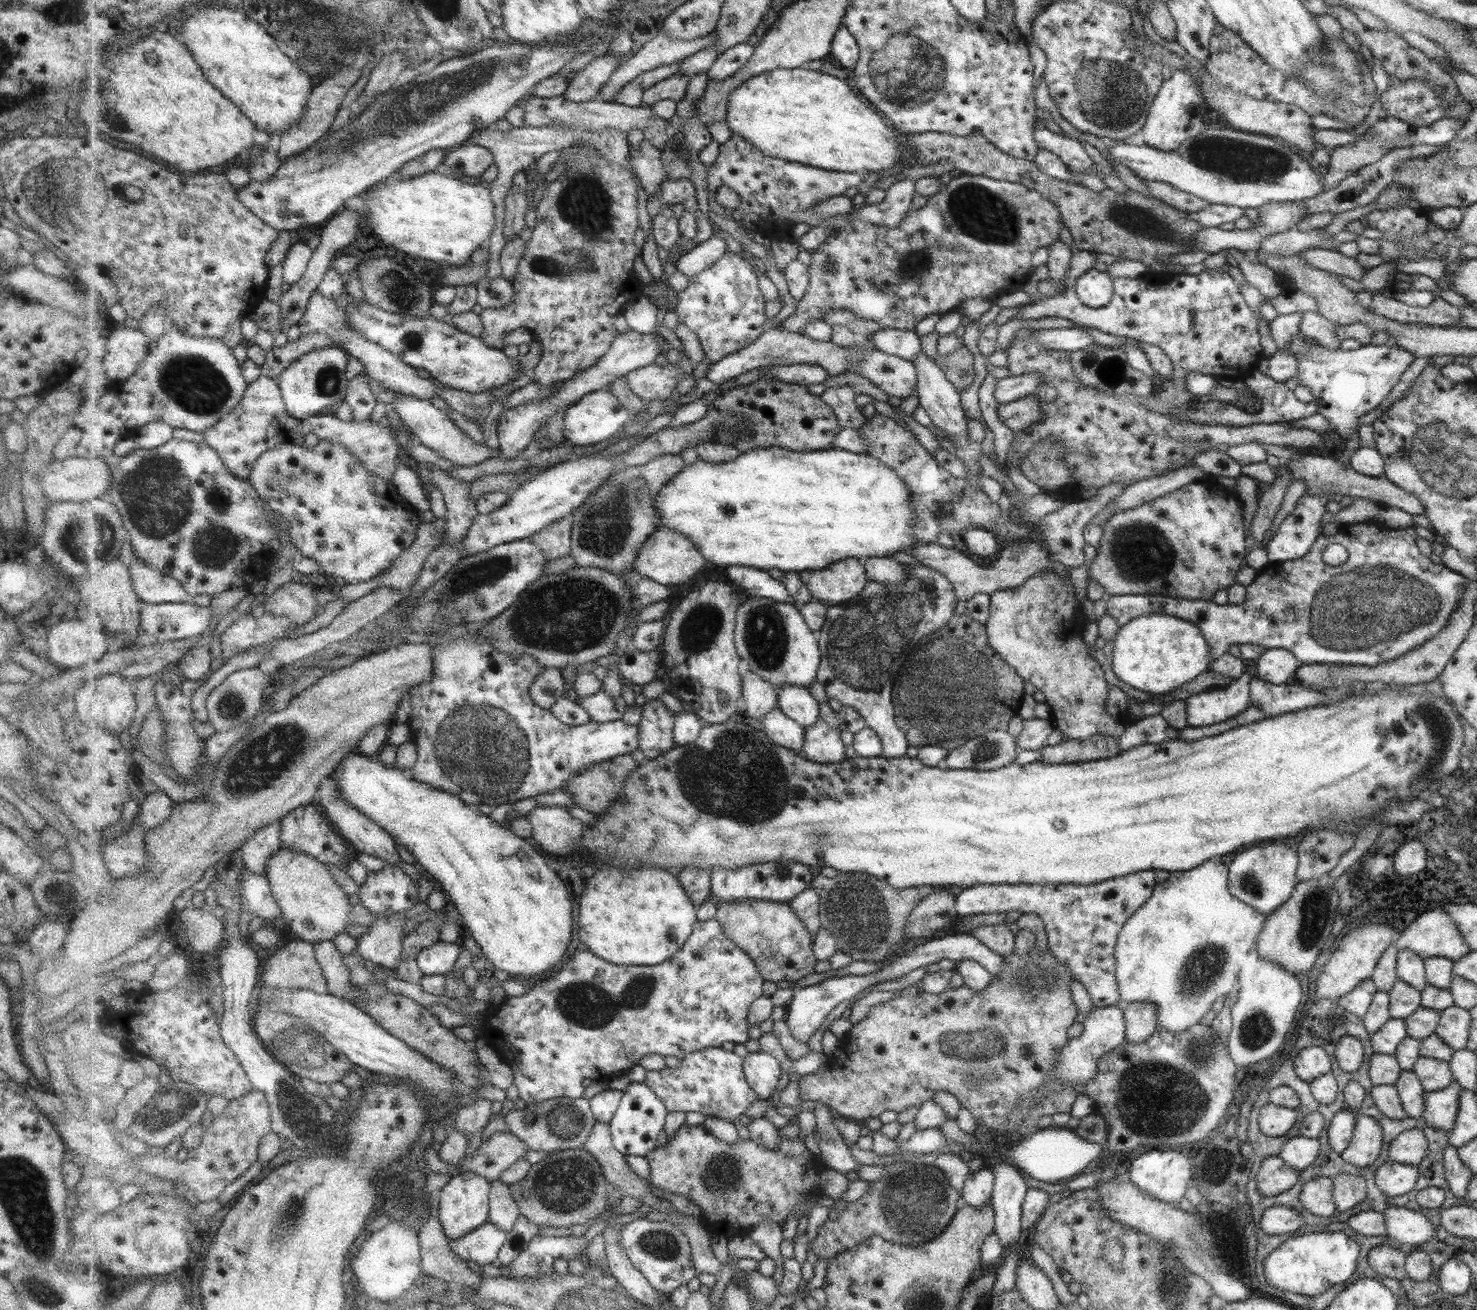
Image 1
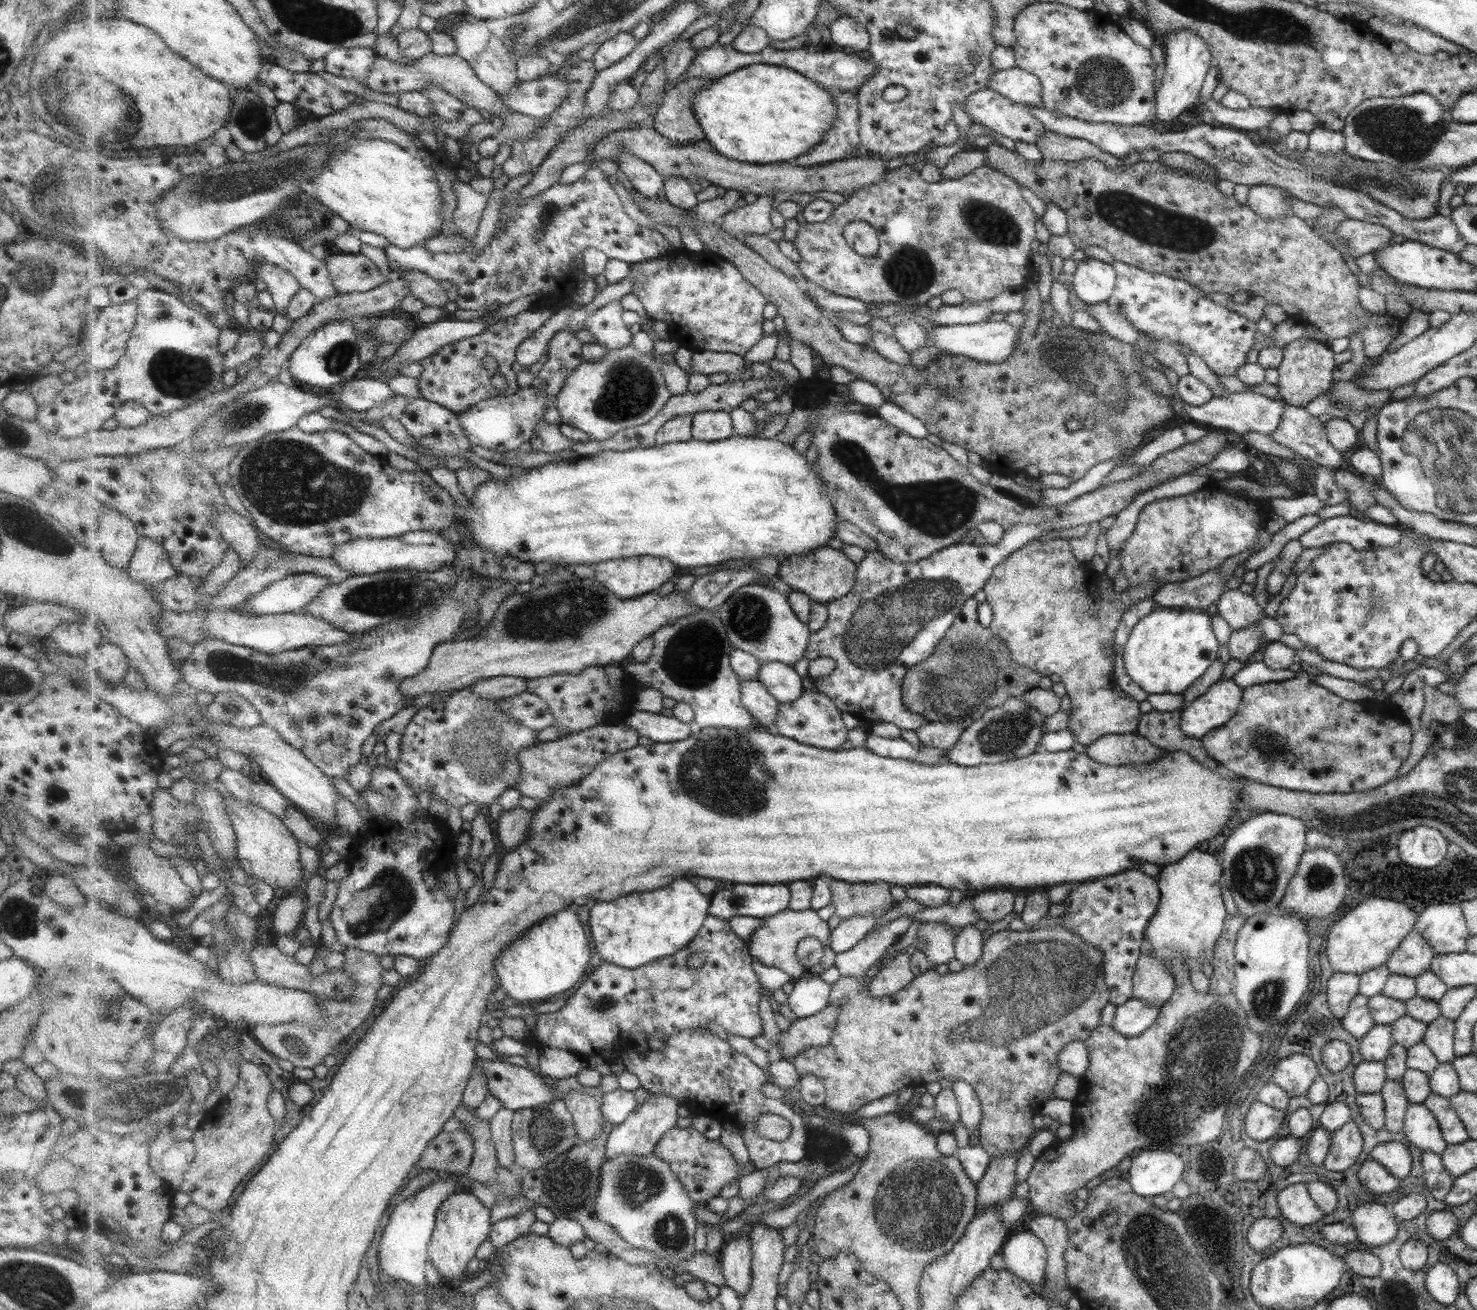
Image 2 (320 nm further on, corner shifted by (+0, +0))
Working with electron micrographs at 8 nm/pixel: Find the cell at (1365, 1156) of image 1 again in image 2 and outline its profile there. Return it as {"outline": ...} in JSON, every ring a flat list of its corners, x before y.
{"outline":[[1352,1121,1347,1122,1329,1135,1329,1148,1322,1167,1333,1172,1349,1169,1362,1152,1362,1142,1362,1132]]}

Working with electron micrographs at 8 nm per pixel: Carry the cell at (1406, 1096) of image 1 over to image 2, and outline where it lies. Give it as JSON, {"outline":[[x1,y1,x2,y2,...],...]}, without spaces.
{"outline":[[1386,1080,1379,1094,1381,1094,1383,1104,1385,1104,1384,1130,1391,1133,1400,1132,1403,1126,1404,1114,1408,1106,1401,1082]]}

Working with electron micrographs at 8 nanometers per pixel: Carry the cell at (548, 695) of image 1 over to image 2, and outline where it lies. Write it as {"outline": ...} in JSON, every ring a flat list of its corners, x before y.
{"outline":[[498,676,479,679,469,688,481,698,503,698,517,696,527,691,527,678]]}

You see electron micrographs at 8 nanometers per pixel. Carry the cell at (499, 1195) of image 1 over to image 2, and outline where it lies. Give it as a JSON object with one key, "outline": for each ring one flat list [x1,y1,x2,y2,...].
{"outline":[[459,1106,454,1116,465,1125,465,1132,473,1137,475,1152,472,1163,466,1172,472,1180,485,1185,497,1178,498,1152,493,1142,491,1124,487,1120,477,1118,476,1108]]}

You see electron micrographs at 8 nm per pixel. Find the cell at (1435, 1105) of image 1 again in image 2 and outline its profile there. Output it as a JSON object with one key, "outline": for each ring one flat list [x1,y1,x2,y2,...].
{"outline":[[1408,1104,1400,1132,1407,1142,1421,1151,1440,1155,1446,1149,1438,1120,1423,1104]]}

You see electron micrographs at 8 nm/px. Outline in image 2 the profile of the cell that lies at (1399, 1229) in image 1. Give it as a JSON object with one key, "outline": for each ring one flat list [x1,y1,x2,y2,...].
{"outline":[[1381,1203,1357,1206,1349,1216,1356,1236,1356,1246,1376,1247,1389,1242,1397,1233,1398,1220]]}

